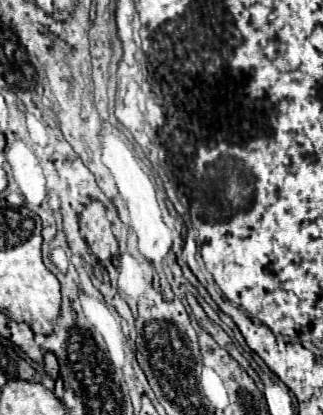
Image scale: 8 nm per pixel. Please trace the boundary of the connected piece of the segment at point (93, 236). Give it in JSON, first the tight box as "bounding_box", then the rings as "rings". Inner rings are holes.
{"bounding_box":[80,200,118,260],"rings":[[[92,200],[80,214],[80,234],[92,248],[94,256],[104,260],[114,260],[118,256],[118,242],[112,234],[112,224],[106,218],[106,208],[102,202]]]}

